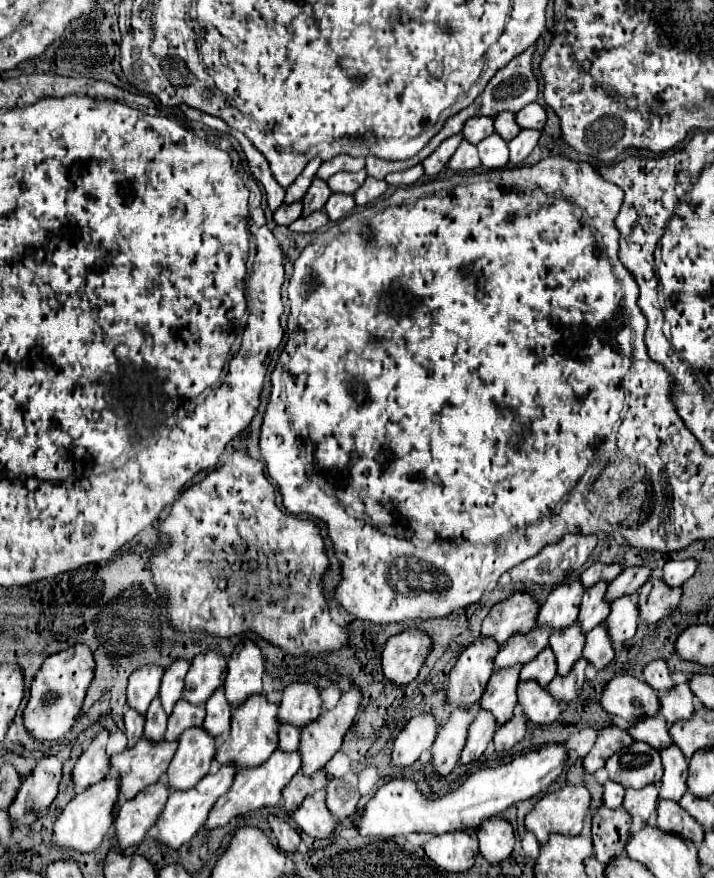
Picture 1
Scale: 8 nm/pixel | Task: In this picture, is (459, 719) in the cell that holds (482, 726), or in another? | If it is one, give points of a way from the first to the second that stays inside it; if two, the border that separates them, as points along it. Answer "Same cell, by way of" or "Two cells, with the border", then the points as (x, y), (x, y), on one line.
Two cells, with the border (458, 766), (460, 752), (464, 749), (468, 737), (468, 728), (472, 725), (473, 719), (476, 719), (481, 709)

